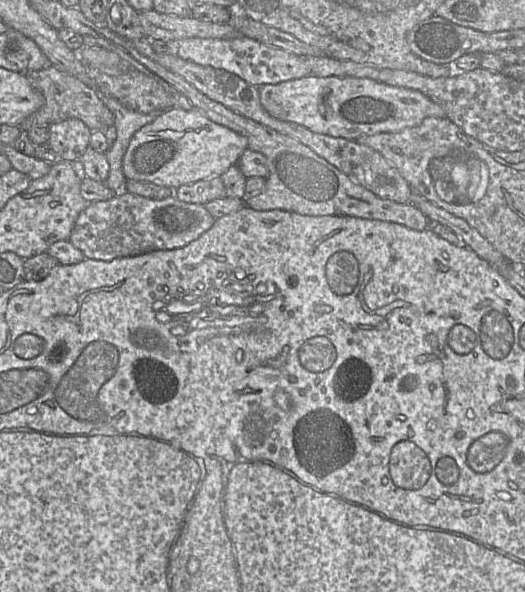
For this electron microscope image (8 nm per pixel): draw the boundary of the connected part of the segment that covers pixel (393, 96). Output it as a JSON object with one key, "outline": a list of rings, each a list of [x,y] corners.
{"outline":[[[303,77],[258,87],[260,103],[275,119],[319,134],[353,139],[379,133],[395,133],[418,126],[428,117],[446,117],[444,109],[422,93],[392,87],[368,78]]]}

